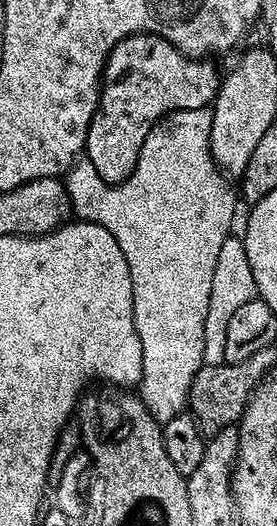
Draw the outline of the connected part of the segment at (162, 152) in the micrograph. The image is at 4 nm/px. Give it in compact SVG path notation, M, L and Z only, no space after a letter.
M208 108L180 109L178 113L170 113L167 118L169 129L165 126L165 123L158 123L153 126L153 130L147 135L147 139L143 139L143 147L139 151L135 171L126 181L122 181L119 185L106 185L99 175L99 171L95 171L95 163L91 163L87 159L74 161L68 173L64 174L63 177L73 213L80 220L90 221L99 227L104 227L106 231L111 231L111 235L115 235L115 243L119 243L119 248L123 251L123 259L127 259L127 267L131 271L135 331L139 335L139 343L143 347L143 375L139 386L139 396L141 402L147 407L149 414L156 421L162 423L175 419L175 415L186 412L191 383L195 379L197 372L201 370L202 365L205 364L203 359L203 323L207 323L207 303L211 303L211 278L215 276L215 263L219 259L219 250L223 248L223 243L231 235L232 229L229 228L233 225L233 216L237 213L237 205L239 206L239 197L234 186L233 189L229 186L232 184L227 180L225 174L218 169L211 155L209 140L211 139L212 118L212 112Z

